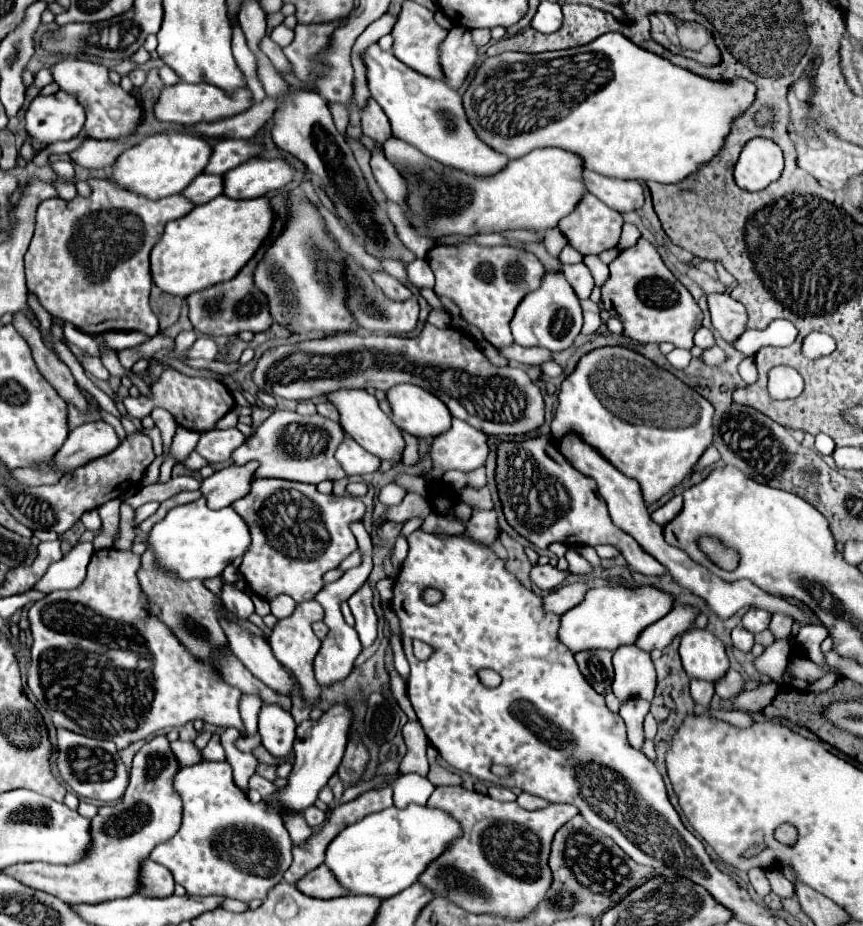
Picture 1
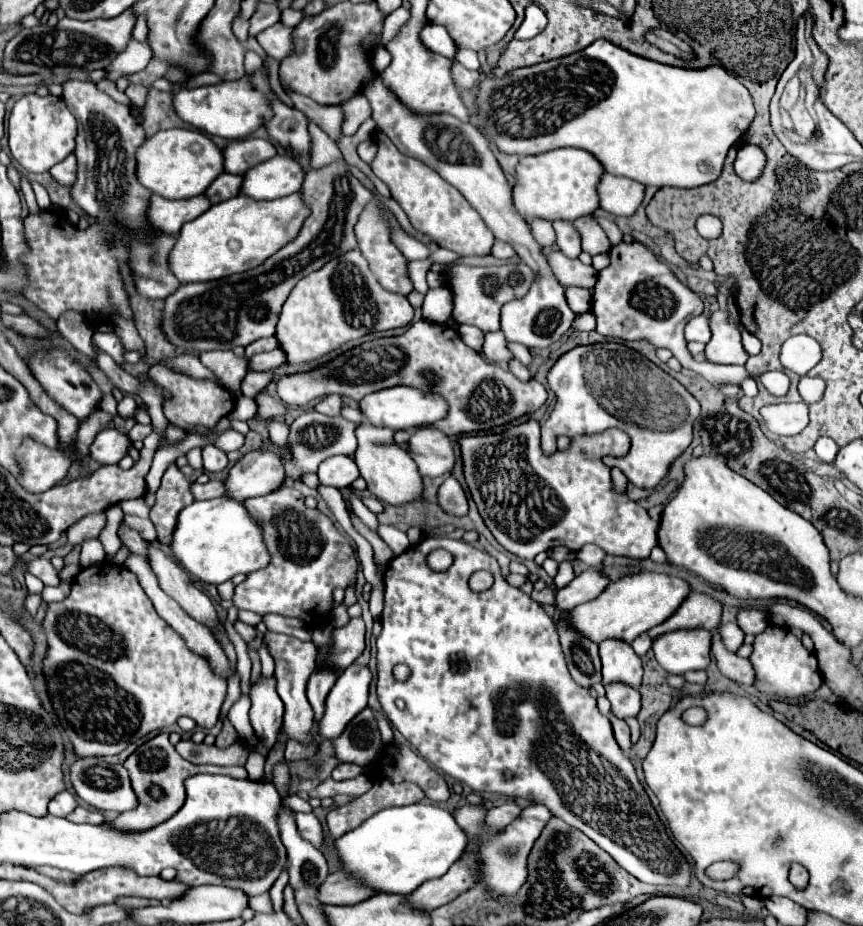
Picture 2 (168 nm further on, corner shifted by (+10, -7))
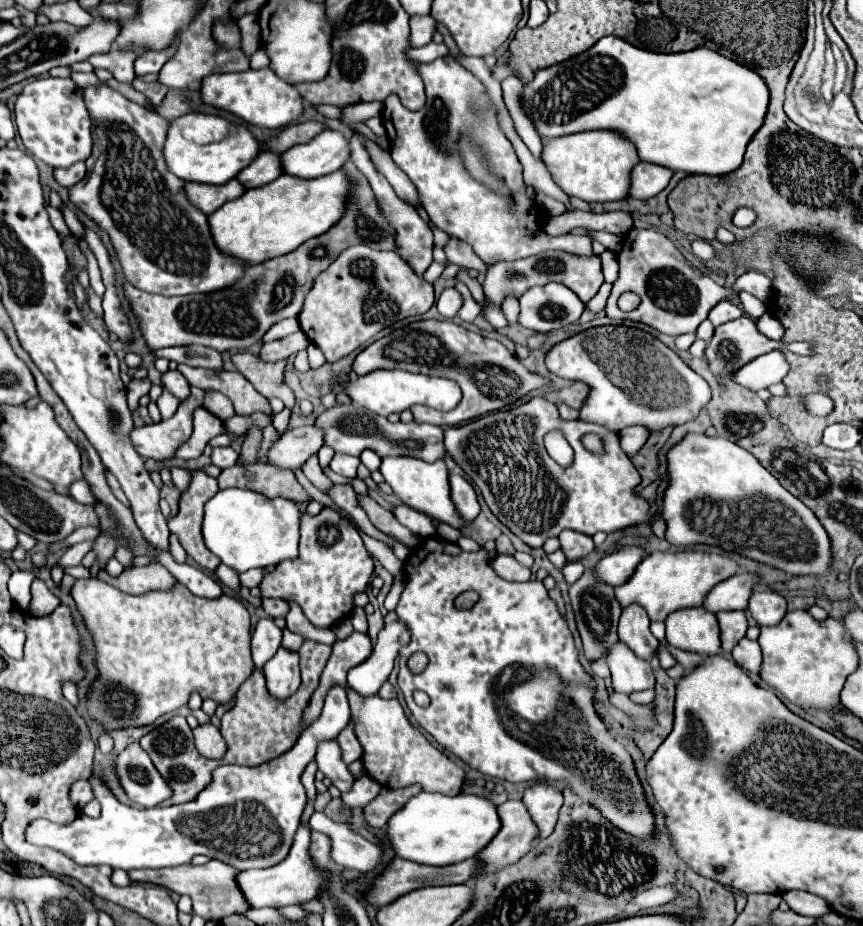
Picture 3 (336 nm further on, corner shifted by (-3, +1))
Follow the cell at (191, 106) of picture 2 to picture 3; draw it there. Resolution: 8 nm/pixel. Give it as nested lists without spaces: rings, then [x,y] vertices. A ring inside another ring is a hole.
[[[249,68],[237,74],[207,76],[207,80],[203,80],[201,98],[205,104],[233,112],[247,124],[261,126],[261,128],[285,128],[291,122],[297,122],[297,118],[305,110],[303,96],[295,92],[295,86],[275,76],[275,72],[271,72],[269,68],[261,68],[261,70]]]

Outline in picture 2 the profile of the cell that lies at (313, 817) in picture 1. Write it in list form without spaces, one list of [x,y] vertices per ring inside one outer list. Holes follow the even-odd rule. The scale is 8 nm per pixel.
[[[296,814],[296,824],[298,824],[298,832],[304,840],[310,840],[310,844],[314,844],[316,848],[320,848],[324,844],[322,824],[318,822],[318,818],[314,814]]]

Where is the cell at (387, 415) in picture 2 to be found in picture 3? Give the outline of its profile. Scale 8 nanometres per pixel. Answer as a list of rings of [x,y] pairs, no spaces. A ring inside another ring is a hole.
[[[377,368],[365,376],[357,376],[355,380],[343,382],[343,390],[349,394],[351,402],[363,406],[379,416],[389,416],[391,412],[403,412],[413,404],[425,404],[435,410],[451,410],[459,404],[461,392],[453,380],[437,378],[437,376],[423,376],[405,372],[399,368]]]

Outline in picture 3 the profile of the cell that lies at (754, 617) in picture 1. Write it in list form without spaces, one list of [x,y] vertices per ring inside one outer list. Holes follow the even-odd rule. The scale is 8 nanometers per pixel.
[[[773,590],[753,592],[749,598],[749,610],[759,626],[775,626],[787,612],[787,600]]]

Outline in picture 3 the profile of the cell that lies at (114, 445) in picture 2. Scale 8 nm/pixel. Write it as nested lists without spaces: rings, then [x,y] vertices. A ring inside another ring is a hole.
[[[191,388],[187,404],[179,404],[179,410],[173,418],[161,420],[159,424],[135,428],[135,432],[131,432],[135,450],[143,458],[153,458],[159,462],[173,460],[179,446],[185,444],[191,436],[191,412],[195,410],[195,406],[203,406],[201,388]]]

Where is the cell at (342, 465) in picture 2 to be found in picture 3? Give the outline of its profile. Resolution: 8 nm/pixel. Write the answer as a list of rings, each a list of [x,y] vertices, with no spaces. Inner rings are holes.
[[[335,454],[331,460],[331,470],[345,476],[345,478],[355,478],[357,476],[357,466],[359,466],[359,458],[349,456],[349,454]]]

